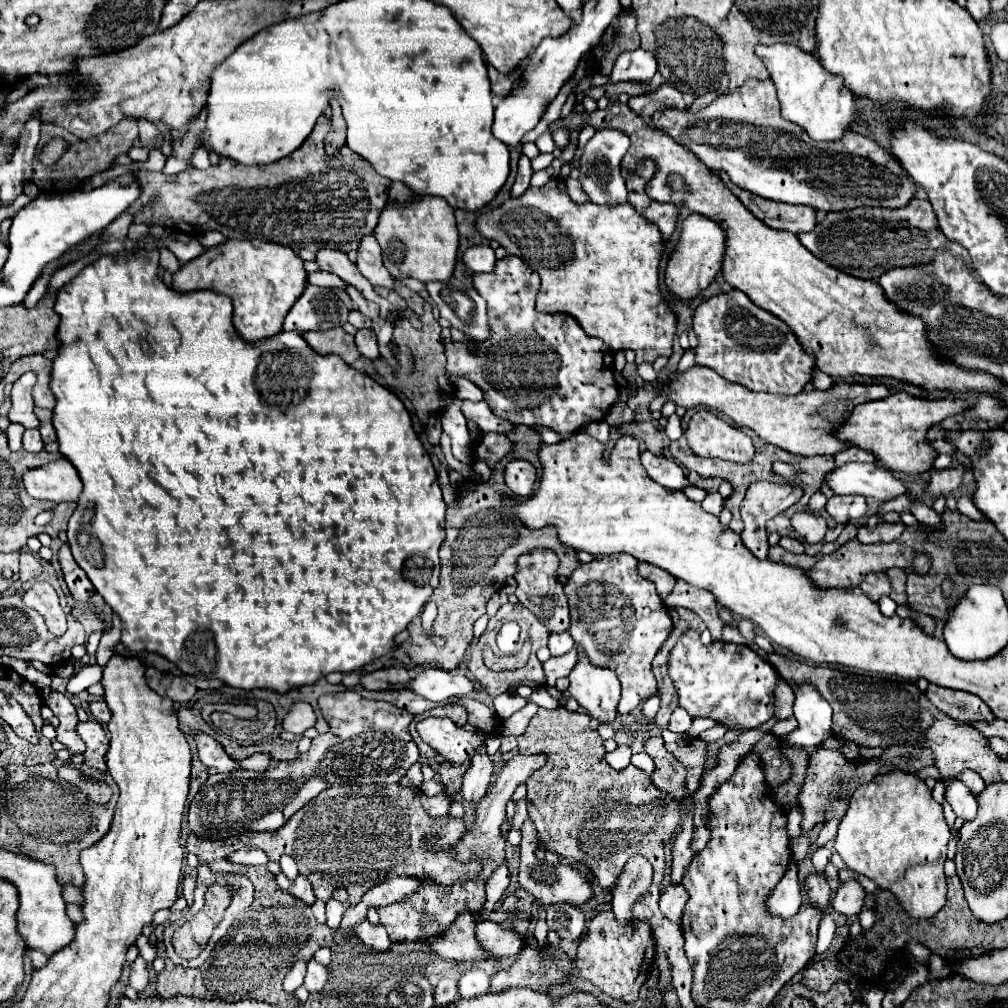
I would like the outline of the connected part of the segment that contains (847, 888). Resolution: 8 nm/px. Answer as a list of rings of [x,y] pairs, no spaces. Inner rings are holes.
[[[844,880],[836,888],[832,908],[846,918],[854,918],[864,906],[864,894],[866,894],[864,888],[856,880]]]

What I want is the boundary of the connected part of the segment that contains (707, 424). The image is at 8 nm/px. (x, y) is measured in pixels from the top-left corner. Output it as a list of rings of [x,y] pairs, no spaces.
[[[698,410],[690,418],[686,438],[698,456],[722,458],[728,462],[750,462],[754,458],[752,440],[708,410]]]

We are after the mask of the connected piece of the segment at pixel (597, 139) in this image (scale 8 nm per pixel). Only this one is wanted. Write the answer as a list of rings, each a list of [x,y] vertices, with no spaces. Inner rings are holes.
[[[610,128],[596,130],[596,134],[588,140],[584,146],[582,158],[580,158],[580,184],[584,194],[590,198],[590,202],[600,206],[618,206],[626,204],[626,184],[620,174],[620,160],[626,154],[630,146],[630,140],[626,132],[616,132]],[[590,172],[598,172],[598,176],[590,176]]]

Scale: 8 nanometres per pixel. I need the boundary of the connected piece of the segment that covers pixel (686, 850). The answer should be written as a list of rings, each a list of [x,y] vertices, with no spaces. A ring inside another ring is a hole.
[[[686,814],[686,818],[682,820],[682,832],[678,836],[674,836],[674,844],[672,844],[672,874],[670,874],[670,882],[672,884],[680,884],[684,878],[684,872],[694,856],[694,852],[690,850],[690,838],[694,832],[694,814]]]

